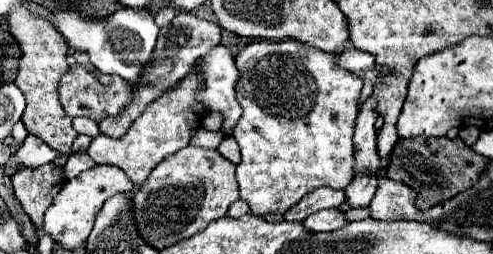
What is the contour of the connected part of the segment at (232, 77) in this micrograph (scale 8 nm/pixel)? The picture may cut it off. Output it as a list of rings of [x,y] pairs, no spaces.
[[[216,46],[204,58],[196,62],[200,80],[204,82],[204,90],[198,92],[198,102],[206,106],[208,112],[222,112],[224,124],[222,132],[230,134],[242,116],[242,108],[236,102],[236,82],[238,70],[234,64],[234,56],[228,48]]]

